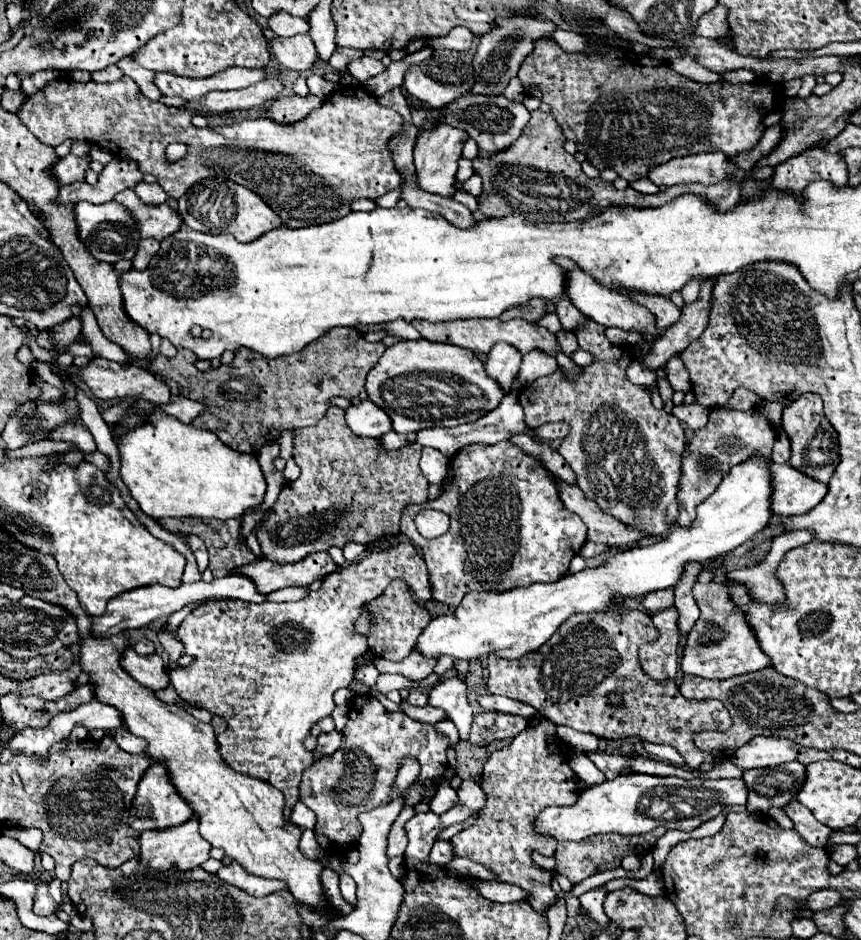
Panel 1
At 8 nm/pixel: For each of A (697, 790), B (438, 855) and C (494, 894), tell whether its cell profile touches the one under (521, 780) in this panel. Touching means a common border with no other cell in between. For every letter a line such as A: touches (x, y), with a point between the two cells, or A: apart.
A: touches (546, 808)
B: touches (452, 847)
C: touches (519, 887)

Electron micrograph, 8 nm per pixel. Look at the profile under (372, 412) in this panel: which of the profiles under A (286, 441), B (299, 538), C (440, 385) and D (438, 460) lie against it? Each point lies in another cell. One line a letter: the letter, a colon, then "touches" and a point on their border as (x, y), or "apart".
A: apart
B: touches (354, 431)
C: touches (383, 411)
D: apart

